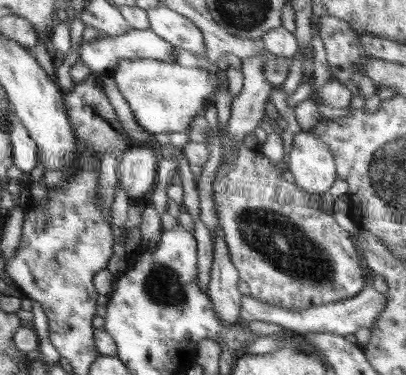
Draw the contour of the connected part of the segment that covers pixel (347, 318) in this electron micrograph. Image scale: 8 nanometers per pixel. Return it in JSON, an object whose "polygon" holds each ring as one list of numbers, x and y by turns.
{"polygon":[[372,286,364,287,356,296,340,300,338,302,310,307,302,310,290,310,279,306,256,300,250,295,241,295,239,315,246,322,274,322,286,329,287,332,296,333,334,333,340,336,352,337,360,327,372,326,378,318,379,312,384,310,387,301,385,293,382,293]]}

